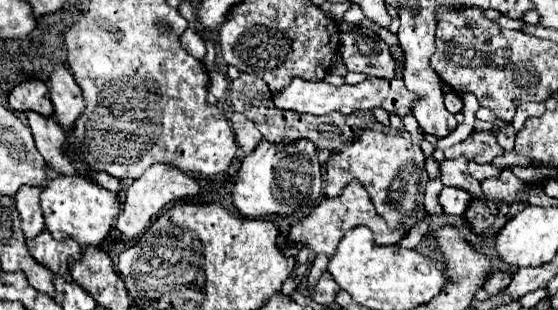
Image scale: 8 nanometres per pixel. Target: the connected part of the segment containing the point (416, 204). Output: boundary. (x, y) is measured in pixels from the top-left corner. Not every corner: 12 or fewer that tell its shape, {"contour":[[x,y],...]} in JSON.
{"contour":[[365,129],[325,165],[325,197],[357,179],[391,229],[427,217],[421,147]]}

